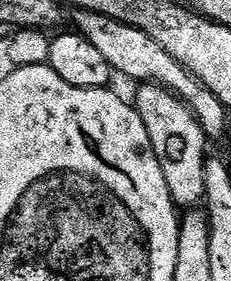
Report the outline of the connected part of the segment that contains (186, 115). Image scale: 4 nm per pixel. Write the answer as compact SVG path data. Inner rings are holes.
M150 84L140 85L136 90L139 91L136 92L135 98L133 97L133 105L149 132L149 140L153 144L155 155L161 164L161 172L165 172L165 184L169 184L169 196L175 201L176 207L196 207L204 201L205 168L209 157L207 133L201 128L201 124L193 116L191 109L172 90L166 90L163 86L152 86Z

